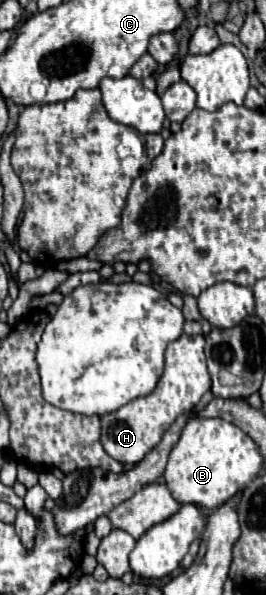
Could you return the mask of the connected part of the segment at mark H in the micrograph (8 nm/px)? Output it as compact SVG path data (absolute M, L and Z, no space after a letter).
M182 334L178 340L170 342L166 348L166 364L164 372L156 384L156 388L142 398L136 398L122 406L116 412L100 416L102 432L100 442L104 450L118 462L126 466L138 464L162 438L164 430L180 416L190 412L202 398L204 392L210 390L210 374L206 368L204 336L188 336Z

